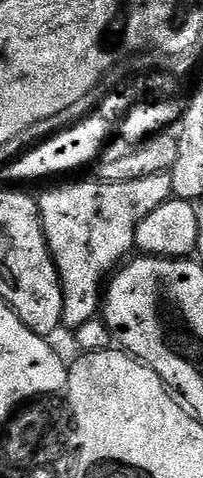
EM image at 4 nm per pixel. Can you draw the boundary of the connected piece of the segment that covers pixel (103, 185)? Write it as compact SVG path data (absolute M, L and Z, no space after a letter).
M169 173L124 180L124 184L89 181L54 186L36 198L38 211L42 214L42 231L46 233L54 267L62 278L62 326L66 328L77 328L96 317L108 276L113 275L119 263L135 249L134 229L148 212L160 208L160 204L172 196Z

